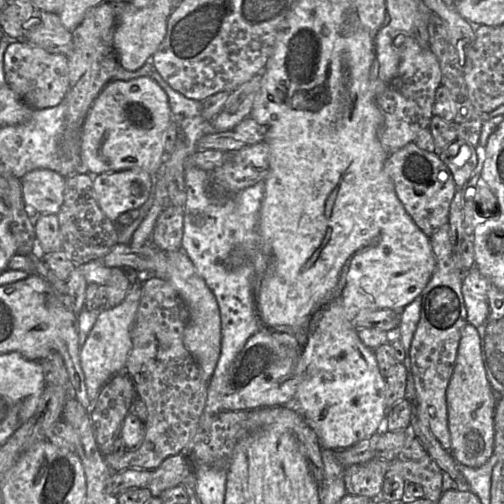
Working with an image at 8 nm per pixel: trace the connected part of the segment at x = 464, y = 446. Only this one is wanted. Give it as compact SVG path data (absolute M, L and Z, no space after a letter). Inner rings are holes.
M467 324L459 342L454 372L447 388L448 426L451 435L451 453L455 460L468 467L484 465L494 451L494 414L498 395L487 378L481 340L477 329Z

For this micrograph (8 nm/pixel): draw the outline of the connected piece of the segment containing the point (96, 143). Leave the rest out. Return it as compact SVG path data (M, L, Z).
M150 76L129 81L111 80L95 99L86 116L81 139L82 163L91 175L142 169L153 176L163 165L166 156L163 135L172 119L167 94Z

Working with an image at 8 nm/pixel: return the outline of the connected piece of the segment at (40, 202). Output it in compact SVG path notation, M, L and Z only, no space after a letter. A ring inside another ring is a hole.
M35 169L22 178L23 198L33 213L58 214L63 201L66 178L50 169Z

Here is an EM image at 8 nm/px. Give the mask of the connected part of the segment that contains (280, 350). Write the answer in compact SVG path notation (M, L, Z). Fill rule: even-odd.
M259 330L246 342L228 369L223 410L242 411L259 407L290 405L303 379L301 350L292 336Z

